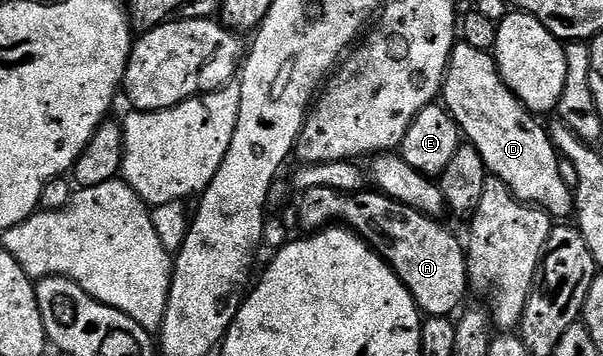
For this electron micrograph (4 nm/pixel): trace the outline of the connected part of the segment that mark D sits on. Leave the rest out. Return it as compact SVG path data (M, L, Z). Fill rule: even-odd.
M464 41L458 42L453 48L449 58L449 68L445 70L445 83L441 86L440 98L449 116L456 121L461 129L461 134L467 140L468 146L476 149L479 157L483 157L485 170L492 178L503 181L511 189L511 193L523 203L528 203L540 210L546 211L549 216L557 221L574 214L575 195L564 184L559 173L559 152L553 146L553 141L548 130L541 128L541 123L536 114L522 105L513 96L513 90L503 81L497 72L497 60L490 52L471 49Z

